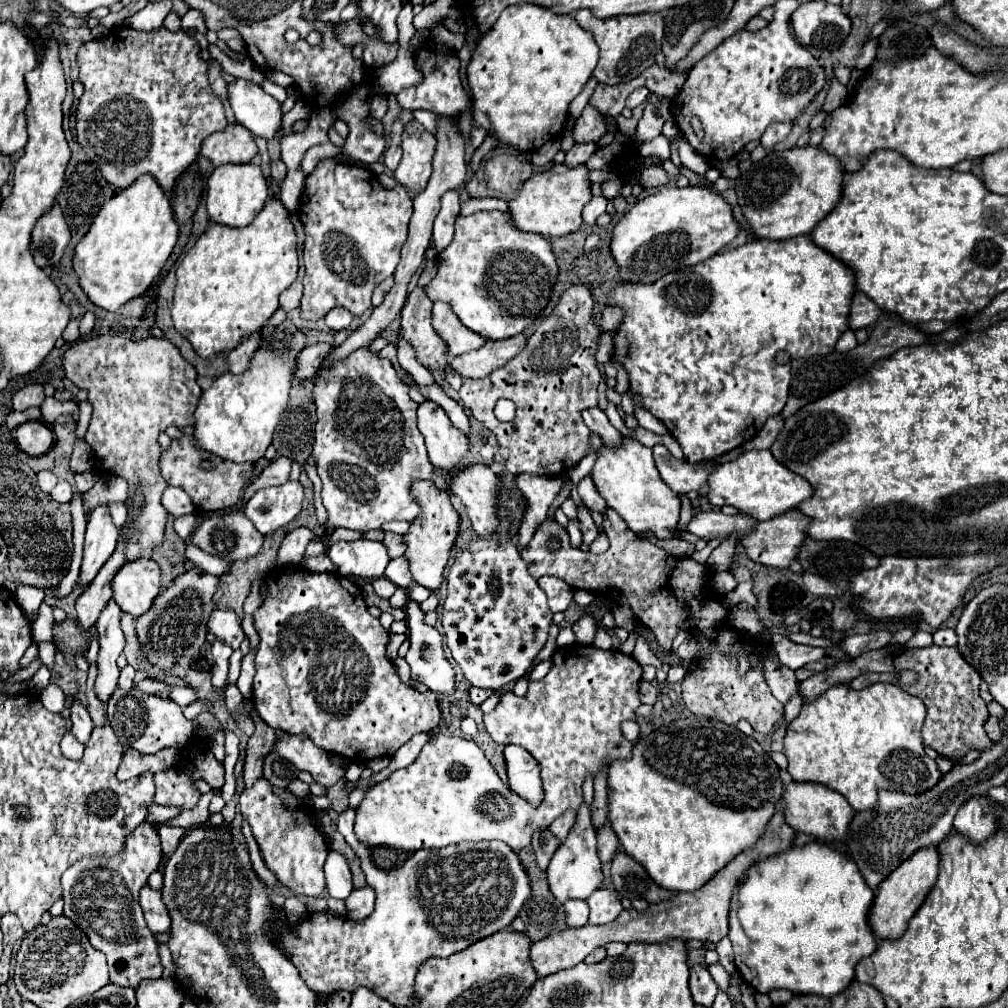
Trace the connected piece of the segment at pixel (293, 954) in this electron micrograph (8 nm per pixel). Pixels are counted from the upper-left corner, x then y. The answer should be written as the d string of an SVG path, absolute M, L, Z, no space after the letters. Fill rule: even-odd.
M347 807L337 817L337 829L345 837L345 841L353 847L353 851L361 859L361 867L367 875L367 885L377 895L375 911L363 919L363 921L351 921L351 919L339 919L331 913L307 913L297 925L283 925L277 923L277 927L271 929L271 935L275 935L275 943L283 947L291 963L299 969L303 981L319 995L329 997L335 991L355 991L359 985L375 991L379 997L387 999L393 1005L401 1007L415 1007L419 999L413 999L415 993L415 975L419 971L419 965L425 963L429 957L449 957L453 953L463 951L471 943L489 937L505 927L517 917L521 905L531 895L531 885L525 869L519 863L519 857L499 841L479 841L479 843L463 843L457 847L457 855L449 857L455 863L443 871L443 861L447 857L437 857L437 849L423 849L413 853L411 859L403 863L399 869L379 869L373 865L369 857L369 849L363 847L353 833L353 821L355 811ZM493 871L497 871L501 877L489 877Z

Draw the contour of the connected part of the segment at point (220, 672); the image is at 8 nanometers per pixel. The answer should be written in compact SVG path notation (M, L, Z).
M215 637L211 641L211 653L213 653L213 671L211 671L213 687L223 689L227 683L227 667L229 667L229 657L231 657L233 649Z

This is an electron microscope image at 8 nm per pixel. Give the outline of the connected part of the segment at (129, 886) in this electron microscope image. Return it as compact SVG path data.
M145 821L125 837L125 843L117 855L83 857L61 875L61 889L63 889L63 903L65 903L63 915L69 917L89 937L91 945L107 957L111 983L115 983L119 987L137 987L139 981L153 979L155 975L163 973L163 965L161 965L159 951L157 951L159 945L157 945L153 933L149 931L149 927L143 919L141 905L139 905L139 891L147 883L149 875L159 869L161 861L163 861L163 851L159 847L157 829L155 829L155 825Z

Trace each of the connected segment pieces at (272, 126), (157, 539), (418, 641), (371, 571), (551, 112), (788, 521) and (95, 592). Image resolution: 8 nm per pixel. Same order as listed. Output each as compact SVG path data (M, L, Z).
M235 79L233 83L227 83L227 95L237 123L247 127L253 135L267 141L273 139L281 127L283 113L281 105L269 93L253 81Z
M97 335L87 341L79 341L69 347L63 355L63 367L67 379L71 379L79 389L87 391L87 401L93 407L91 423L85 433L85 441L91 445L97 467L105 473L123 477L129 485L129 493L125 505L131 503L131 495L141 491L145 503L139 511L137 519L131 523L129 531L125 533L125 559L139 559L143 551L159 547L163 541L163 529L167 521L167 511L161 505L161 493L167 487L165 479L159 475L159 455L161 447L157 443L157 435L165 431L169 425L193 425L195 423L195 407L201 397L201 389L197 385L195 369L181 357L179 349L167 341L165 337L145 337L141 341L133 341L131 337L123 335Z
M409 601L407 605L407 625L409 625L409 651L405 655L409 667L411 667L411 679L427 685L433 693L449 693L451 687L455 687L455 671L451 663L443 655L443 637L435 627L429 627L423 623L423 611L419 609L417 603Z
M337 541L329 549L331 561L341 575L353 575L359 579L377 579L383 575L389 557L387 549L379 541Z
M517 3L507 7L491 31L477 43L467 65L467 81L473 103L473 127L483 127L487 135L495 137L503 145L511 145L525 153L537 151L547 141L559 137L567 119L569 103L575 95L579 95L591 77L597 59L599 47L595 47L595 39L591 39L591 33L583 31L571 15L555 15L553 11L535 7L531 3Z
M791 509L769 521L755 523L755 527L745 537L741 537L741 545L745 547L745 553L751 561L767 567L783 569L783 567L789 567L789 563L795 559L795 551L799 551L799 543L803 543L803 539L807 537L805 535L807 523L809 521L803 513L799 513L797 509Z
M119 541L115 553L109 557L109 561L101 567L99 575L95 577L95 583L91 583L91 587L87 587L87 591L83 591L77 599L77 621L79 621L83 631L89 631L97 623L101 611L109 603L109 599L111 599L111 575L115 575L117 567L121 567L123 563L125 563L123 543Z

